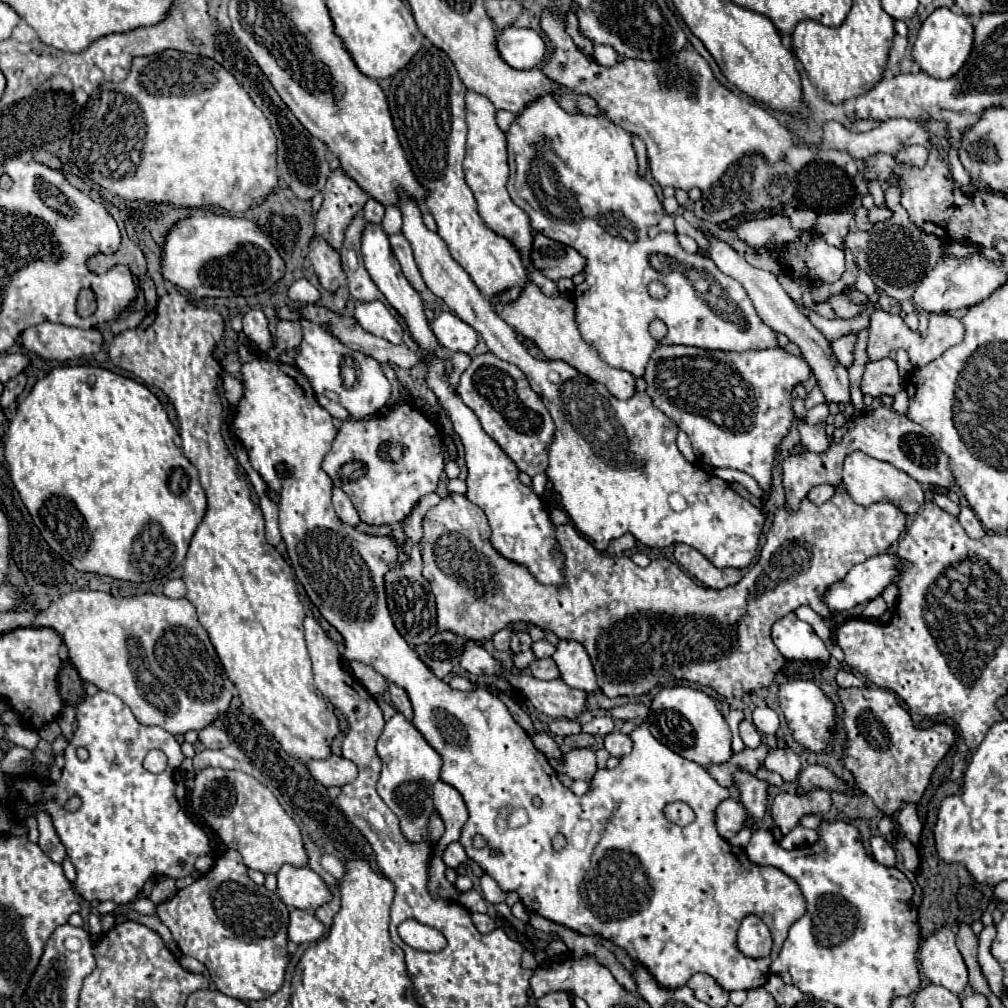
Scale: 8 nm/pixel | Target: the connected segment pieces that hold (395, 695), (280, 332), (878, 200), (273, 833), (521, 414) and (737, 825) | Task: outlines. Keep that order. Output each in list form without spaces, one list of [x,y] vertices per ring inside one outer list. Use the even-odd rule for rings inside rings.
[[[390,683],[390,699],[394,703],[394,707],[406,717],[412,721],[412,705],[410,705],[410,699],[406,695],[406,691],[394,683]]]
[[[280,320],[277,324],[275,332],[276,347],[268,350],[265,353],[265,357],[268,357],[274,361],[279,361],[279,355],[281,352],[295,349],[300,344],[298,341],[302,341],[302,329],[299,321]]]
[[[874,179],[869,183],[869,193],[873,197],[877,207],[888,208],[879,179]]]
[[[218,767],[198,771],[194,787],[188,793],[188,811],[202,827],[212,829],[224,845],[236,849],[248,869],[276,873],[284,863],[304,867],[308,861],[298,825],[286,815],[270,789],[252,775]]]
[[[490,351],[478,355],[462,373],[456,391],[462,401],[476,411],[484,431],[506,451],[520,471],[534,477],[548,469],[548,447],[554,441],[556,427],[548,409],[530,389],[526,375],[516,365],[498,359]]]
[[[724,799],[716,809],[716,827],[724,839],[736,835],[746,821],[744,807],[734,799]]]

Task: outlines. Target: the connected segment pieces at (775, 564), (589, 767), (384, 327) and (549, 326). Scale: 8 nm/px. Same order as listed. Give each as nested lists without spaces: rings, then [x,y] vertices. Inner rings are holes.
[[[838,485],[838,487],[835,488],[834,497],[828,499],[828,501],[826,501],[824,505],[820,505],[820,507],[812,505],[808,499],[804,499],[804,501],[800,503],[800,509],[798,509],[796,513],[788,513],[786,507],[780,507],[780,509],[774,513],[772,527],[770,527],[770,531],[768,531],[768,535],[766,535],[766,543],[764,543],[764,547],[762,547],[762,551],[760,551],[760,555],[758,555],[756,565],[750,567],[750,571],[748,571],[736,585],[726,587],[726,589],[722,589],[722,591],[716,591],[716,589],[708,589],[708,587],[696,585],[688,575],[682,573],[682,569],[680,569],[676,563],[672,563],[672,561],[668,561],[668,559],[656,559],[656,561],[652,561],[646,569],[642,569],[642,567],[634,565],[630,557],[610,557],[610,555],[606,555],[606,553],[598,553],[598,551],[592,547],[592,543],[590,543],[590,541],[588,541],[574,525],[568,523],[568,525],[560,525],[560,527],[556,529],[556,539],[558,540],[558,543],[560,543],[562,552],[566,557],[566,563],[564,563],[564,567],[566,567],[566,581],[564,581],[564,585],[558,589],[558,587],[544,587],[544,585],[536,583],[534,577],[532,577],[522,565],[516,565],[516,563],[512,563],[512,561],[500,557],[500,555],[492,549],[492,545],[490,545],[490,541],[488,541],[488,537],[490,537],[490,527],[488,527],[488,519],[486,519],[484,511],[482,511],[478,505],[470,503],[464,495],[452,493],[452,495],[448,495],[448,497],[444,497],[436,507],[432,507],[432,509],[426,513],[426,519],[424,519],[424,523],[422,523],[422,529],[424,529],[424,537],[422,537],[422,543],[420,543],[420,545],[422,545],[422,559],[424,559],[422,575],[424,575],[426,581],[430,583],[432,593],[434,593],[434,597],[436,597],[438,627],[440,627],[440,629],[452,631],[452,633],[458,636],[464,636],[472,640],[490,640],[496,631],[504,629],[508,623],[512,623],[512,621],[526,621],[526,623],[532,623],[532,625],[542,627],[544,631],[552,631],[552,633],[554,633],[556,637],[560,637],[560,639],[578,641],[578,643],[586,649],[586,653],[590,655],[590,661],[592,661],[594,671],[596,671],[596,675],[598,675],[598,687],[602,689],[602,693],[604,693],[606,697],[618,697],[618,695],[630,695],[630,697],[632,697],[632,695],[642,695],[642,693],[648,693],[648,691],[650,691],[652,687],[656,687],[656,685],[666,685],[670,679],[686,679],[686,681],[692,681],[692,683],[700,683],[700,685],[712,687],[718,695],[730,699],[730,697],[744,697],[744,695],[748,695],[748,693],[754,691],[754,689],[770,687],[770,685],[774,683],[774,679],[776,679],[776,673],[784,667],[786,661],[784,661],[784,657],[780,655],[780,651],[774,647],[774,643],[772,643],[772,639],[770,639],[770,627],[774,625],[774,621],[778,621],[778,619],[782,619],[784,615],[796,611],[800,605],[810,605],[822,619],[828,619],[830,613],[828,613],[826,605],[822,603],[824,591],[826,591],[832,583],[844,579],[844,577],[848,575],[848,571],[850,571],[856,563],[862,563],[862,561],[866,561],[866,559],[870,559],[870,557],[874,557],[874,555],[886,553],[888,547],[890,547],[890,545],[900,537],[900,533],[904,531],[904,525],[906,525],[906,515],[904,515],[896,505],[892,505],[892,503],[874,503],[874,505],[868,505],[868,507],[856,505],[856,503],[848,497],[848,493],[842,489],[842,485]]]
[[[574,749],[574,751],[568,751],[564,763],[552,761],[552,765],[556,767],[558,773],[566,773],[568,777],[582,779],[582,781],[590,781],[594,777],[594,773],[598,771],[596,755],[594,755],[592,749]]]
[[[382,301],[356,303],[354,319],[362,325],[364,331],[382,337],[394,345],[402,343],[402,327]]]
[[[528,283],[518,301],[508,303],[508,305],[496,303],[494,309],[510,327],[514,327],[524,337],[532,339],[548,359],[566,361],[568,365],[578,369],[582,375],[590,377],[592,381],[598,381],[598,383],[606,385],[608,391],[618,399],[630,399],[636,393],[634,375],[630,375],[628,371],[610,367],[606,361],[600,359],[598,351],[580,337],[580,333],[576,329],[576,323],[574,323],[574,303],[568,301],[566,297],[562,297],[562,295],[544,297],[542,291],[534,283]]]

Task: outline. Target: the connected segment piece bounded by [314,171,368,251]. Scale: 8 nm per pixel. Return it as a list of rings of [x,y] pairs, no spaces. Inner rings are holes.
[[[332,171],[324,189],[324,203],[316,213],[314,235],[340,251],[348,223],[362,211],[366,201],[368,195],[350,177],[342,171]]]

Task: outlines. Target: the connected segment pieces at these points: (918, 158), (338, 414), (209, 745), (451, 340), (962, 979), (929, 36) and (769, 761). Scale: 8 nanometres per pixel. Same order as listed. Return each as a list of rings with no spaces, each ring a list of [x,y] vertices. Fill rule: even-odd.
[[[910,145],[910,147],[902,147],[902,149],[896,153],[896,157],[898,157],[898,161],[902,161],[902,163],[920,167],[920,165],[926,163],[928,151],[930,151],[928,145]]]
[[[318,397],[318,403],[320,403],[332,417],[336,417],[336,419],[344,421],[344,419],[350,417],[350,413],[348,413],[342,405],[338,405],[338,403],[334,403],[334,401],[326,399],[326,397]]]
[[[210,725],[210,727],[204,727],[200,733],[198,733],[198,739],[200,743],[206,747],[206,749],[222,749],[228,745],[228,735],[226,731]]]
[[[450,311],[440,313],[430,327],[440,337],[440,345],[452,353],[470,353],[478,343],[478,333]]]
[[[946,925],[920,943],[920,963],[924,975],[954,995],[962,995],[968,983],[968,971],[956,947],[956,933]]]
[[[938,7],[922,23],[918,37],[916,37],[916,43],[914,43],[914,49],[912,49],[912,57],[920,65],[920,69],[924,73],[928,73],[930,77],[950,79],[952,75],[956,75],[962,69],[962,65],[970,57],[972,43],[974,43],[974,27],[970,23],[970,17],[960,15],[960,13],[952,13],[946,7]]]
[[[784,747],[784,749],[770,751],[764,761],[764,767],[780,773],[784,781],[794,781],[802,769],[802,763],[798,753],[794,753],[790,747]]]

